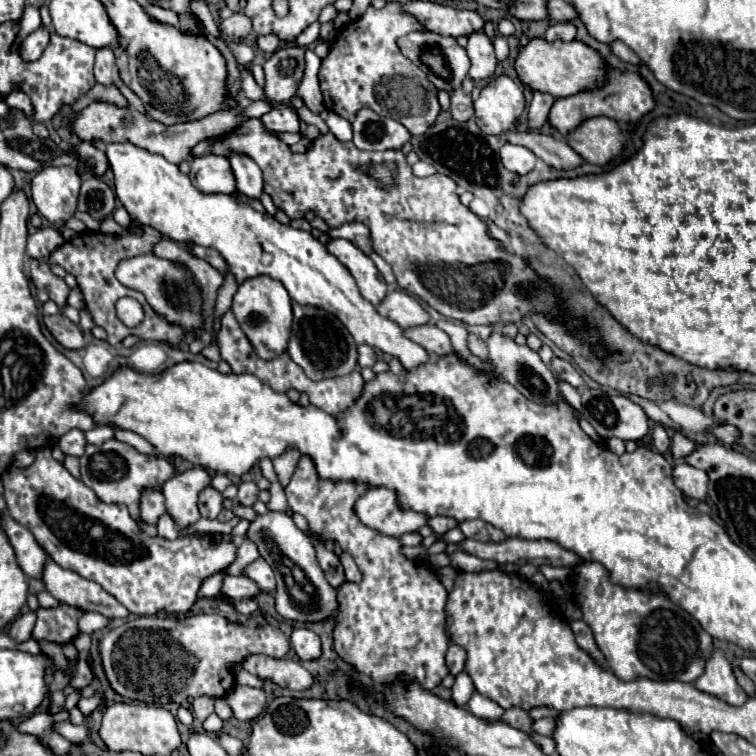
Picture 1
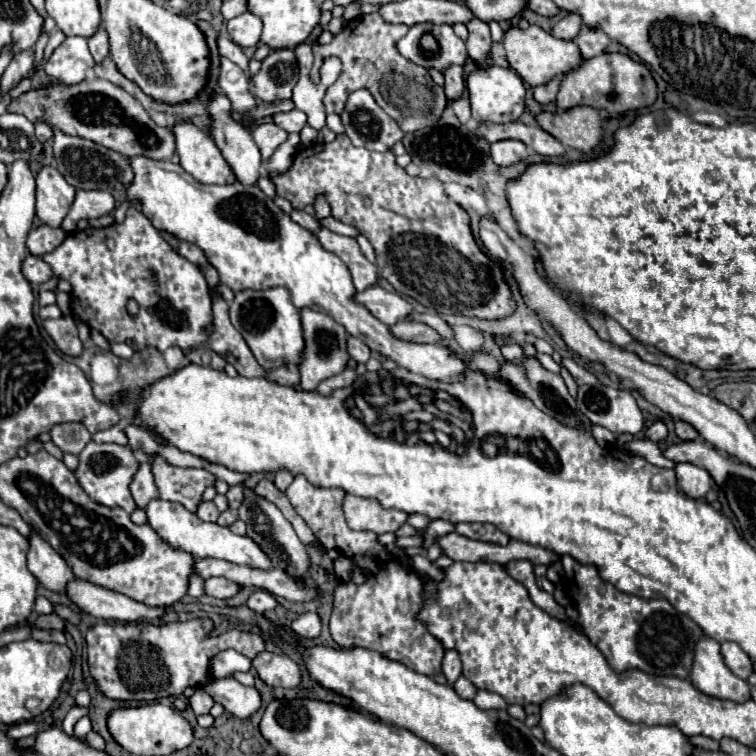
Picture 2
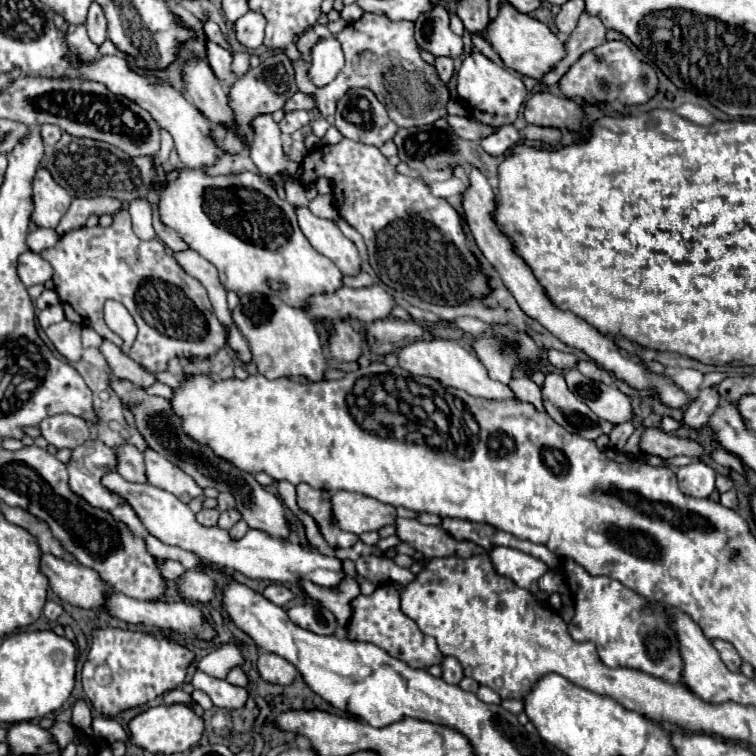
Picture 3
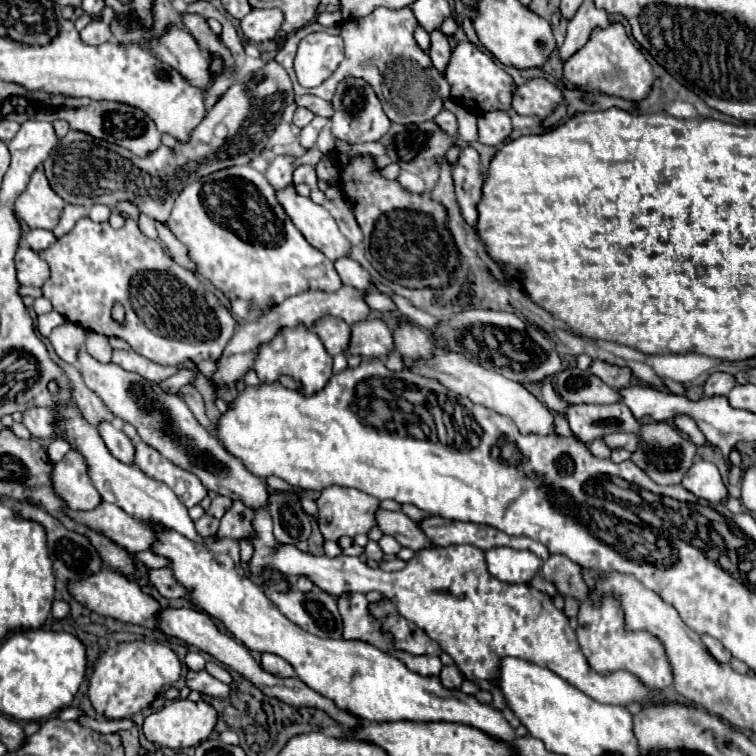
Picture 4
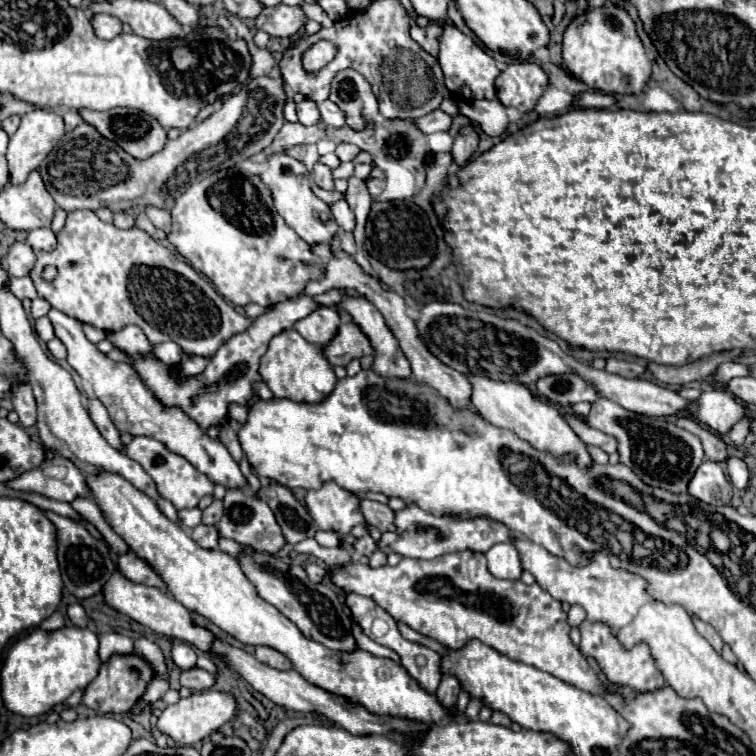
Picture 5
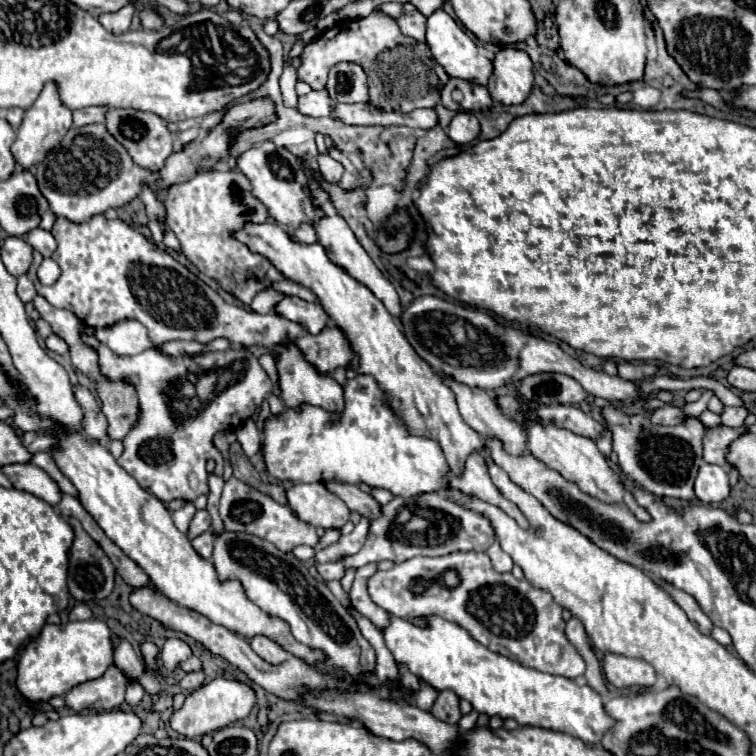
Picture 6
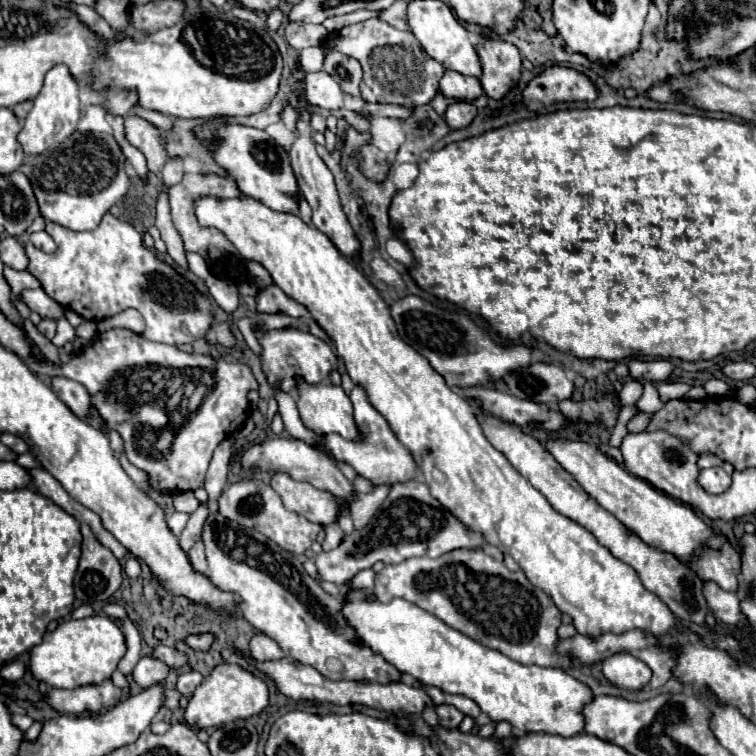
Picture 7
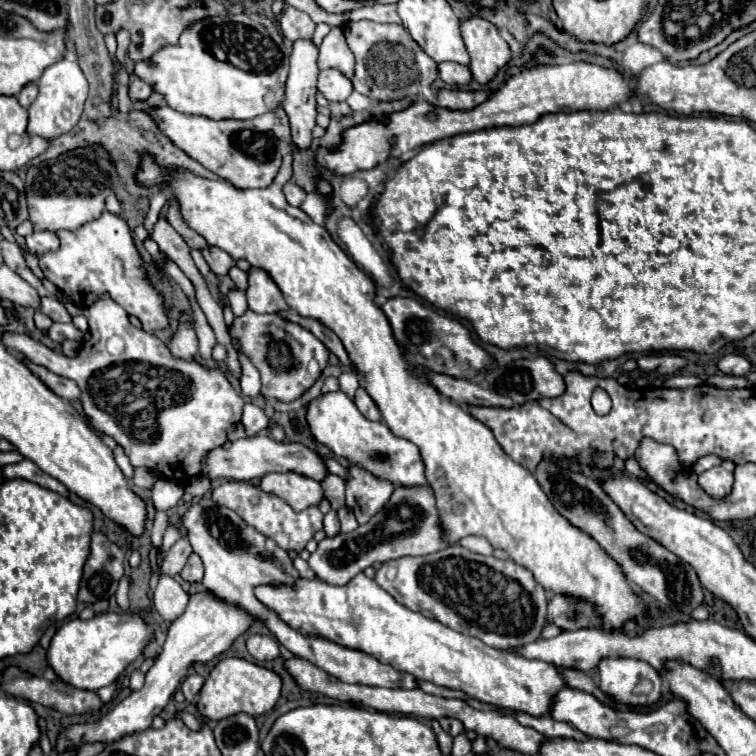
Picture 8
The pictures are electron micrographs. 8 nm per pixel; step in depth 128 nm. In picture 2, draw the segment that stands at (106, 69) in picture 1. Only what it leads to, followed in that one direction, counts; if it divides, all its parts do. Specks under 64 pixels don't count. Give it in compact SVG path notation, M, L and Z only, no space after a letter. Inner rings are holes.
M100 28L90 40L88 40L88 46L90 46L90 52L96 60L96 64L100 64L104 58L110 56L110 46L108 46L108 34L104 28Z

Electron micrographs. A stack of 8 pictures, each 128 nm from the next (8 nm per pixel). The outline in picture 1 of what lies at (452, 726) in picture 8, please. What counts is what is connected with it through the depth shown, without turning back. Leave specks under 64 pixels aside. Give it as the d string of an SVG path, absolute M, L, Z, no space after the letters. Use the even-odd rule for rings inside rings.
M450 644L448 648L448 654L446 654L446 666L450 668L450 674L460 674L464 670L464 662L466 662L466 650L456 646L456 644Z

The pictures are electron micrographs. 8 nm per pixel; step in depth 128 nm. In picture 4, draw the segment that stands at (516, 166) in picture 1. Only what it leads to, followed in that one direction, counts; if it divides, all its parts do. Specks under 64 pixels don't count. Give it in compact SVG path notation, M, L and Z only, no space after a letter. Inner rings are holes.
M488 112L478 118L480 142L486 146L500 146L512 132L510 116L506 112Z

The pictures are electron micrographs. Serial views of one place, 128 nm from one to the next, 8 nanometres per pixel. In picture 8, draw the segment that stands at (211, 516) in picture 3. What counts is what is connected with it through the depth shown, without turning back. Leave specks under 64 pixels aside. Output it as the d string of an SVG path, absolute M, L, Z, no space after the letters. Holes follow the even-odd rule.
M196 552L190 554L190 558L188 558L188 562L186 562L186 566L184 566L184 570L182 570L180 576L182 576L186 582L200 582L200 580L202 580L202 576L204 576L204 566L202 566L200 556L196 556Z

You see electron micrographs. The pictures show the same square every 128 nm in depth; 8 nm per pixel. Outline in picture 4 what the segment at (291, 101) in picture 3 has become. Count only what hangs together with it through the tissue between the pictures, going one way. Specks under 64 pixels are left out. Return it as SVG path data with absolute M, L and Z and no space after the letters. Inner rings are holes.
M304 94L304 96L298 96L298 98L296 98L296 104L298 104L298 106L308 108L308 110L310 110L310 112L314 112L316 116L326 116L326 118L332 118L332 112L334 112L330 102L322 100L322 98L314 96L314 94Z

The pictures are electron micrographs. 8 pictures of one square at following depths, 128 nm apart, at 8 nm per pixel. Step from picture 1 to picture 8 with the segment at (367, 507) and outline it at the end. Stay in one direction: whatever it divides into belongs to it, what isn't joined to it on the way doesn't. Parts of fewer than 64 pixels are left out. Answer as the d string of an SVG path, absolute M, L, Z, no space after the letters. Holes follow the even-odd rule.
M294 472L266 474L260 480L260 488L264 492L276 494L282 500L286 500L294 512L302 512L304 508L310 508L310 506L320 506L320 502L324 500L320 482L314 482L314 480L294 474Z

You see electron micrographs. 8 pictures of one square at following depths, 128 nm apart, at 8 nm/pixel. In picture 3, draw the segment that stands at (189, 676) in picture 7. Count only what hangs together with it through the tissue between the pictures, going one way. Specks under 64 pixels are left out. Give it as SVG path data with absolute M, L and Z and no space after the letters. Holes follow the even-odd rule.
M196 670L194 678L192 678L192 686L206 692L210 696L210 700L214 702L214 706L218 706L218 708L226 708L226 710L244 708L244 704L248 700L246 688L232 686L230 682L220 680L220 678L212 678L200 670Z

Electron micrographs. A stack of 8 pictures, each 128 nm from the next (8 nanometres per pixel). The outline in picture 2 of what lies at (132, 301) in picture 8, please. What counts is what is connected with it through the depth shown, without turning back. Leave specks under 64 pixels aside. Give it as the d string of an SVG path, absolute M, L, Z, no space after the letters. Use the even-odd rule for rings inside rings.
M134 206L128 208L126 220L122 224L112 224L100 230L88 228L84 232L68 234L68 238L54 252L42 256L42 260L50 264L58 278L64 278L72 284L74 316L90 328L102 332L104 338L110 342L126 342L130 338L134 340L136 348L156 346L160 352L164 352L170 346L178 346L184 352L188 352L208 342L208 336L212 332L212 300L202 270L196 264L184 260L160 236L152 222ZM130 298L134 298L140 304L138 316L130 316L126 312L126 302Z

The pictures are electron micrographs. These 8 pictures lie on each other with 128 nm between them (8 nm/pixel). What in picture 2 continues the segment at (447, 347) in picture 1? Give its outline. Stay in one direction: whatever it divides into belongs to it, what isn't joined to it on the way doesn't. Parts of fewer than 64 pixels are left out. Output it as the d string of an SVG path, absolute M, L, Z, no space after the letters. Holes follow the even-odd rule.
M402 320L394 326L390 326L390 330L396 338L408 340L408 342L422 342L422 344L440 344L442 342L442 336L434 328L430 328L422 322L414 322L414 320Z

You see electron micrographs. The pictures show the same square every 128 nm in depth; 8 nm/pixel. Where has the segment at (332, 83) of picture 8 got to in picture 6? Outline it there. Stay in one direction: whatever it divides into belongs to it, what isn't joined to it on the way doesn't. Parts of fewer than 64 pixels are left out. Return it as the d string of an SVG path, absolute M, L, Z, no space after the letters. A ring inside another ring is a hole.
M318 90L310 92L302 98L298 98L298 112L304 116L320 118L320 116L330 116L332 114L332 100L328 96L328 90Z

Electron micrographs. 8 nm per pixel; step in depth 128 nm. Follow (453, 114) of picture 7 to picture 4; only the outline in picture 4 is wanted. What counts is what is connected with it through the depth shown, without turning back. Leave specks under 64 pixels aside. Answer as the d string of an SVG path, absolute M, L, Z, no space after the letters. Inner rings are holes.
M472 146L462 150L458 164L452 166L452 178L454 178L454 186L456 186L458 204L462 208L462 216L466 220L466 224L474 230L478 224L476 204L480 202L480 196L482 196L484 174L480 168L478 152Z

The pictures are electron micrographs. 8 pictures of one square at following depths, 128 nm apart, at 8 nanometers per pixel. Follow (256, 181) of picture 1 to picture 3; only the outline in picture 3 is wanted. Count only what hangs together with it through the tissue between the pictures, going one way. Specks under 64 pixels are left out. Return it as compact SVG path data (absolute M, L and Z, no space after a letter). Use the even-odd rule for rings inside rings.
M192 60L184 68L184 80L186 100L196 106L204 114L204 118L208 118L208 122L224 124L224 128L236 132L236 136L242 138L244 146L250 148L250 142L244 138L232 116L232 108L228 104L228 90L224 90L224 84L214 76L212 68L204 60Z

